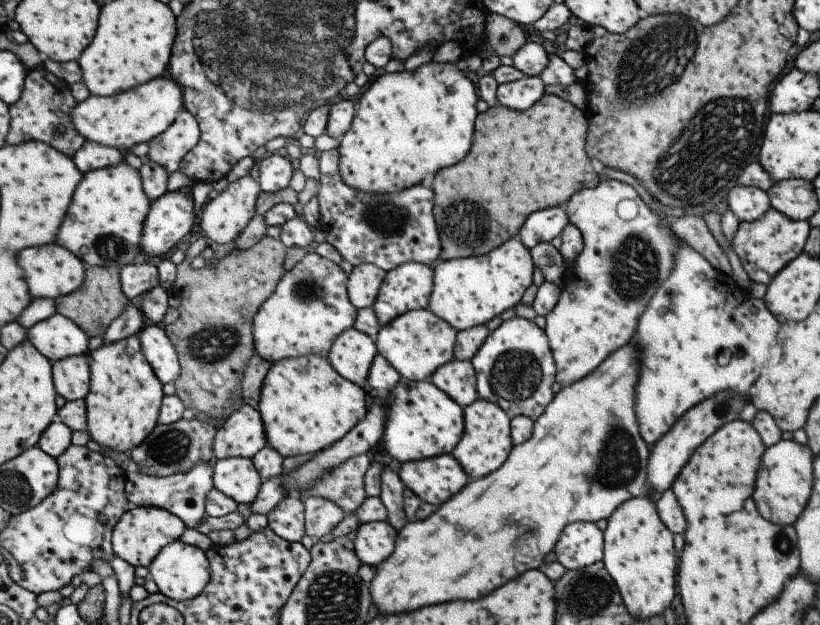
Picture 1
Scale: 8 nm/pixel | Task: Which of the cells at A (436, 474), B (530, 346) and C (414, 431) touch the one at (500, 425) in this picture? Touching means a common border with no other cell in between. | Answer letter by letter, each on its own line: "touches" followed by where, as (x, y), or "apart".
A: touches (459, 466)
B: touches (496, 405)
C: touches (462, 429)

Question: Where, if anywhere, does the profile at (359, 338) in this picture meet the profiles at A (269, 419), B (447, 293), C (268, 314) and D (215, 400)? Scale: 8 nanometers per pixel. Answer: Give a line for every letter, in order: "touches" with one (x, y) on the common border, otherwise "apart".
A: touches (342, 376)
B: apart
C: touches (334, 339)
D: apart

